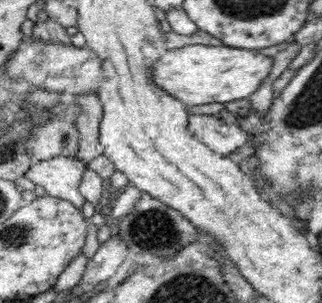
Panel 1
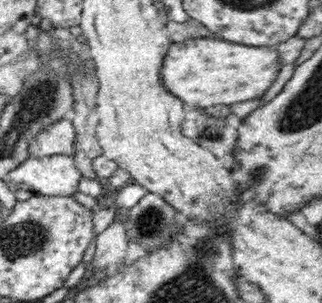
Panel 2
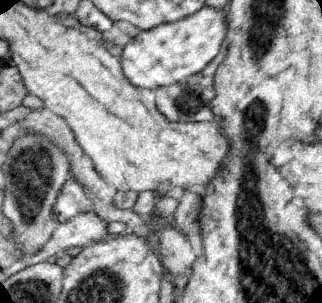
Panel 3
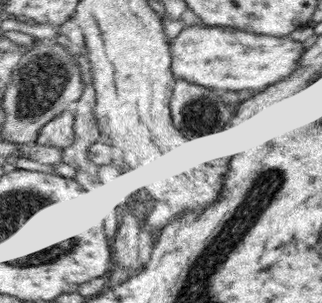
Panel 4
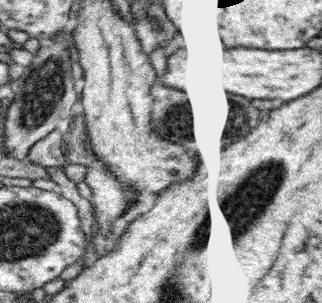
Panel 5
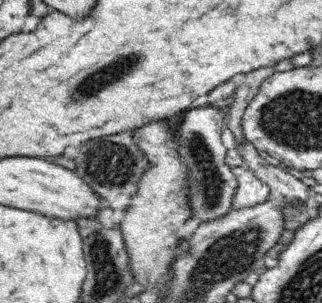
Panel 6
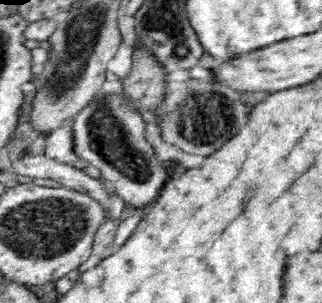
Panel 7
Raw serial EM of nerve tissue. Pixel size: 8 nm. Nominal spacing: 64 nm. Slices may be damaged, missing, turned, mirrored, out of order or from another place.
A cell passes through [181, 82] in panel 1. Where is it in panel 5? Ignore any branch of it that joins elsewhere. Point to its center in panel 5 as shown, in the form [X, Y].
[255, 74]

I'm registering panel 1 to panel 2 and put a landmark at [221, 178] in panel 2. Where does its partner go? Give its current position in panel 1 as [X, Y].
[227, 178]

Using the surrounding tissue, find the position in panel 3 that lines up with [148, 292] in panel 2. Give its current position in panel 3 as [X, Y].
[231, 278]

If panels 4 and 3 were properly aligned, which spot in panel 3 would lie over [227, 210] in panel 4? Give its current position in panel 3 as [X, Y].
[231, 154]

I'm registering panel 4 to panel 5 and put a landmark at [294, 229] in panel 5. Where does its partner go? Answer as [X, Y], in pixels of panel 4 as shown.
[277, 239]

